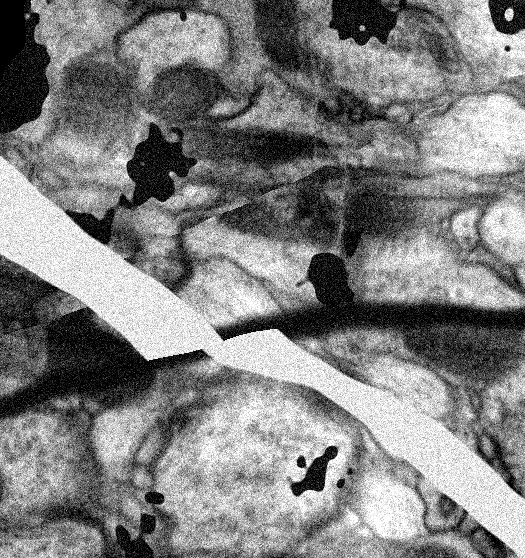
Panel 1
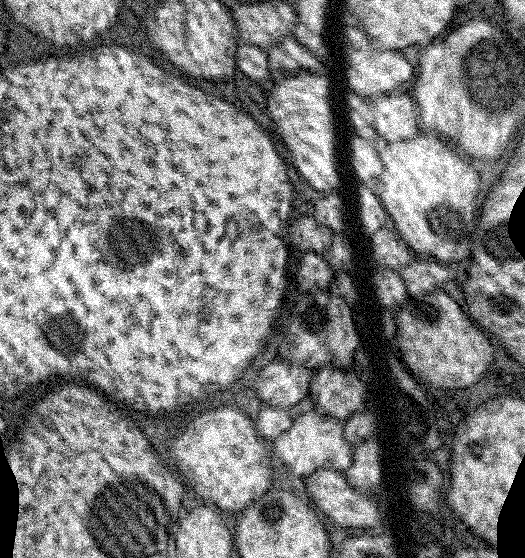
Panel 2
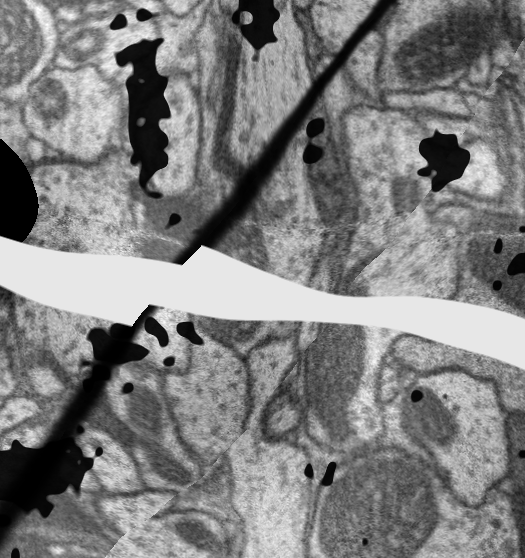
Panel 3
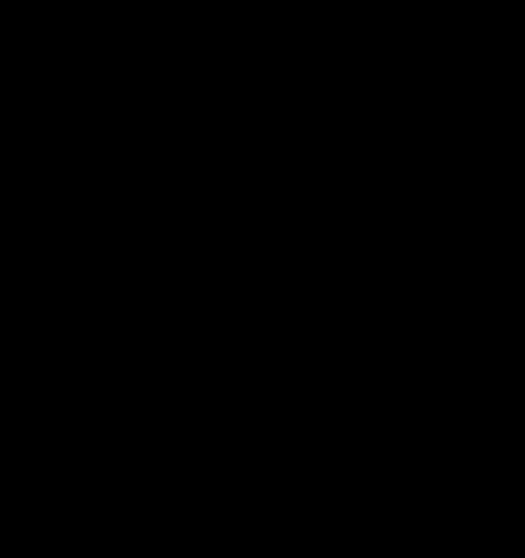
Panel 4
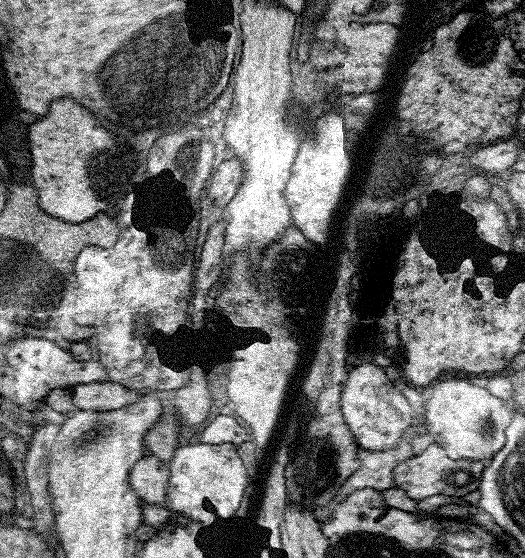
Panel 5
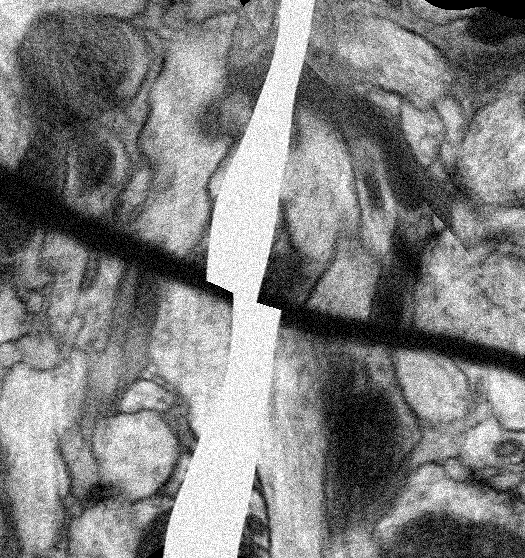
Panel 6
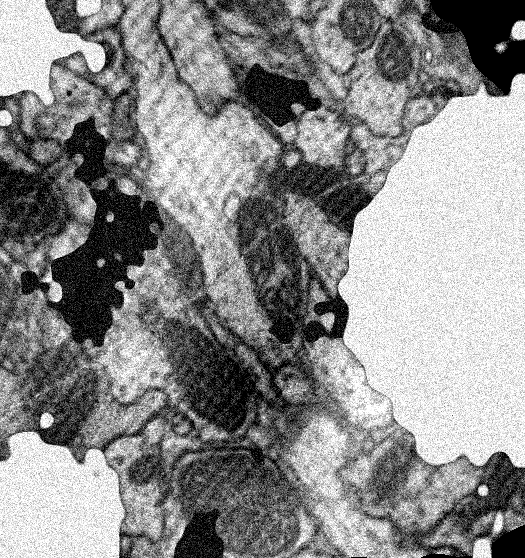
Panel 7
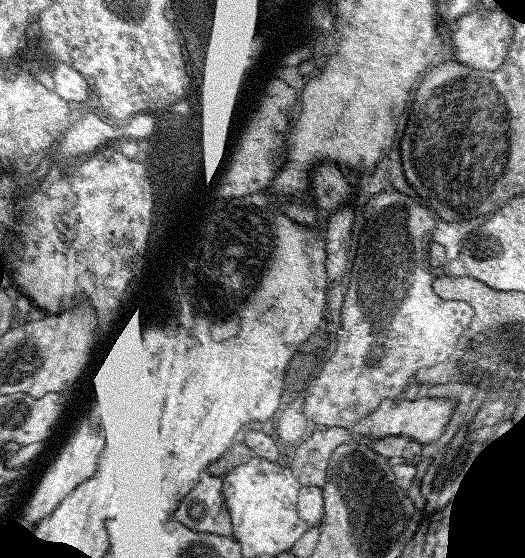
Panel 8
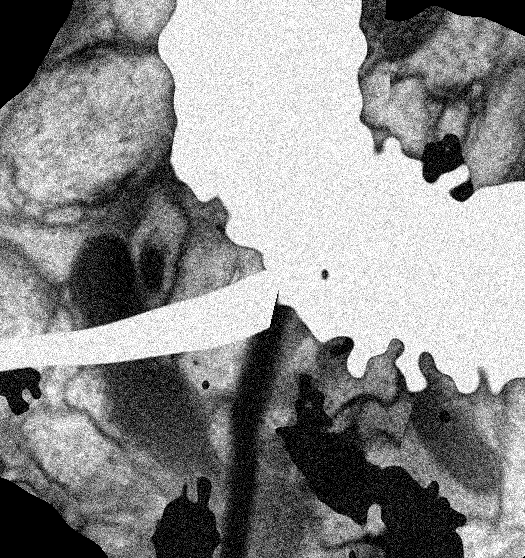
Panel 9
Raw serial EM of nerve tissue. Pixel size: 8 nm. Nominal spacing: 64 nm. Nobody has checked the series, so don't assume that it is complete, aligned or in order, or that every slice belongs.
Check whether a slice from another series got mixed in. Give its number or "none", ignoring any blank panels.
2

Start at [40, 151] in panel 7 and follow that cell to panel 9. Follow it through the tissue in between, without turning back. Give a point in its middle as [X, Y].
[452, 126]

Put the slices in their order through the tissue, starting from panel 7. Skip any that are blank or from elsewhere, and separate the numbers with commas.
7, 8, 3, 5, 6, 9, 1

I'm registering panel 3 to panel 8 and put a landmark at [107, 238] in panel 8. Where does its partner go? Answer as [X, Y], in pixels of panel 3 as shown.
[105, 241]

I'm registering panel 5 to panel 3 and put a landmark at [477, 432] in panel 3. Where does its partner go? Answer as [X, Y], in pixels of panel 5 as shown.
[59, 168]

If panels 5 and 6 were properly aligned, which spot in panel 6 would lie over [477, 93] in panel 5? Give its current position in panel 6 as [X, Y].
[521, 153]

